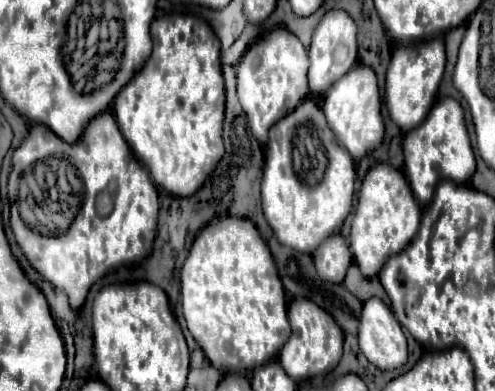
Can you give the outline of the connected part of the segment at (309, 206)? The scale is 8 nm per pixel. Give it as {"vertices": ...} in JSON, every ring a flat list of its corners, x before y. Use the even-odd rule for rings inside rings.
{"vertices":[[305,98,293,112,273,124,269,130,269,140,265,144,265,168,261,178,261,202,263,212,267,208,267,222,273,228,277,240,283,246,295,248,297,252,311,254,327,236,337,234,343,226,343,220,351,212,355,192,355,164,349,160,349,152,345,148,337,148,333,144,333,132,325,124,323,112,319,112,317,104,311,98],[311,120,315,132,321,136,321,142,327,148,327,170,319,186,307,186,297,180,291,164,291,138,299,124]]}

